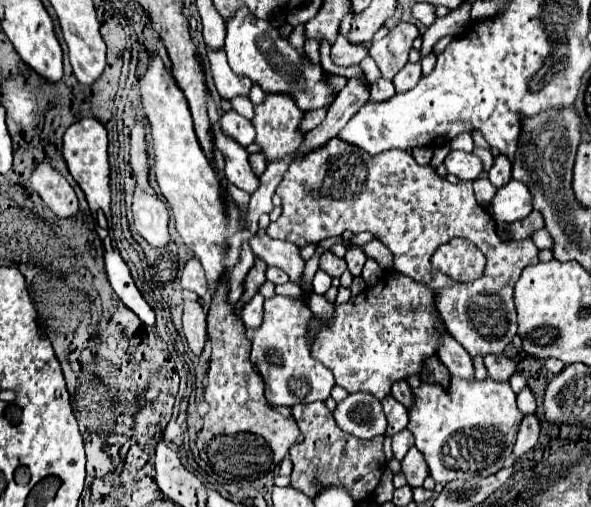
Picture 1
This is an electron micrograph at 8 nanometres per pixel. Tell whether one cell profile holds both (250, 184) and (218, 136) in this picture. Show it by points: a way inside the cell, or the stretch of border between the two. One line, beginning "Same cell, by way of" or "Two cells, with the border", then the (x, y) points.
Same cell, by way of (248, 177)

